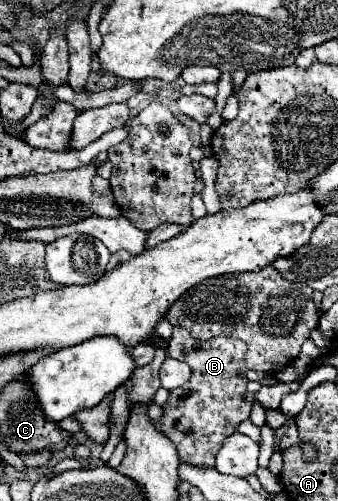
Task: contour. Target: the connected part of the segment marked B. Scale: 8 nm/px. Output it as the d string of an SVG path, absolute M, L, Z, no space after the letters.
M174 327L168 341L168 355L190 365L190 381L174 391L164 405L160 431L176 445L180 461L196 463L198 467L214 467L214 457L226 437L230 437L240 421L250 417L254 395L246 391L244 343L240 339L194 339L186 327Z

